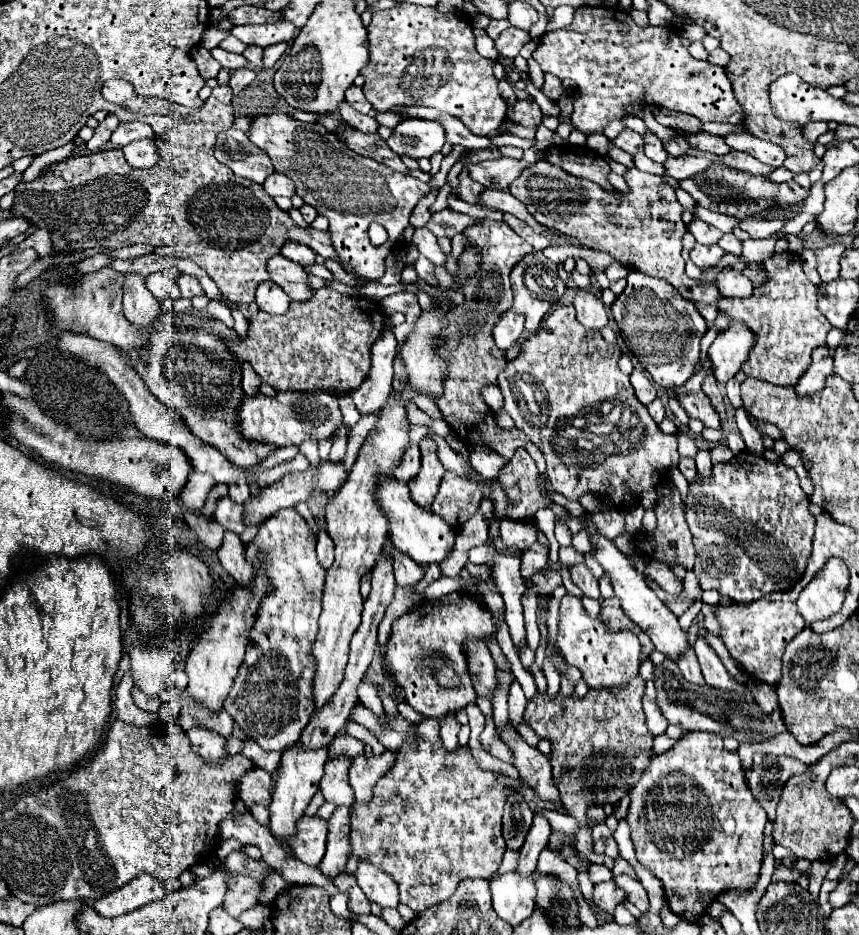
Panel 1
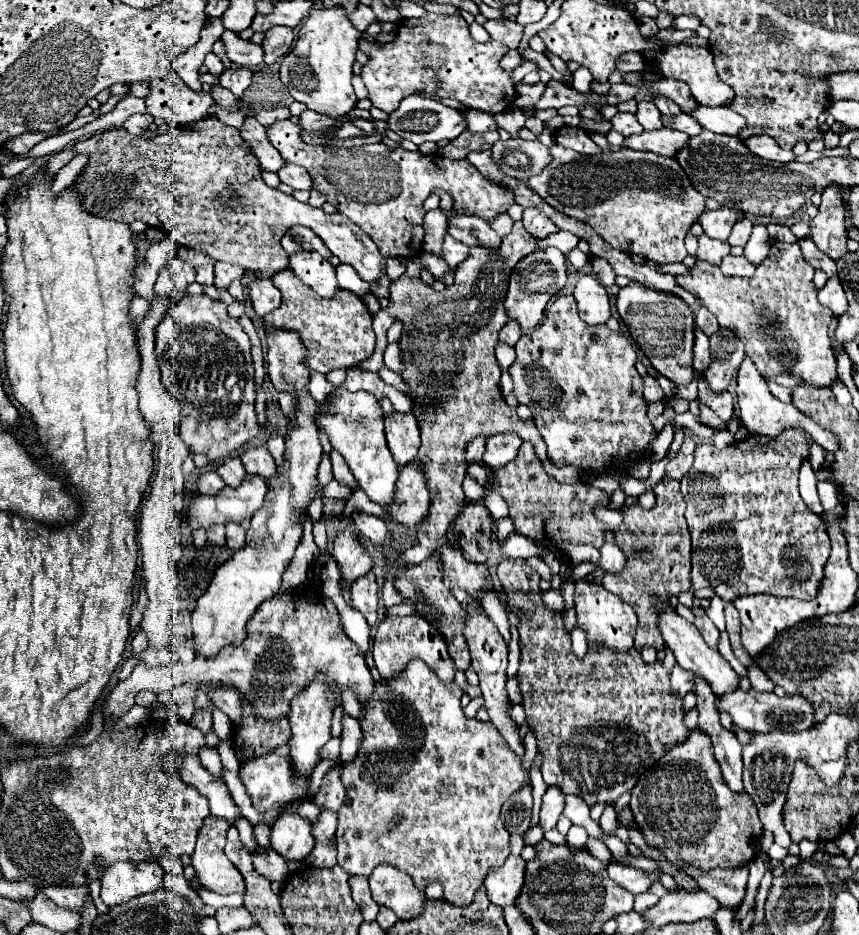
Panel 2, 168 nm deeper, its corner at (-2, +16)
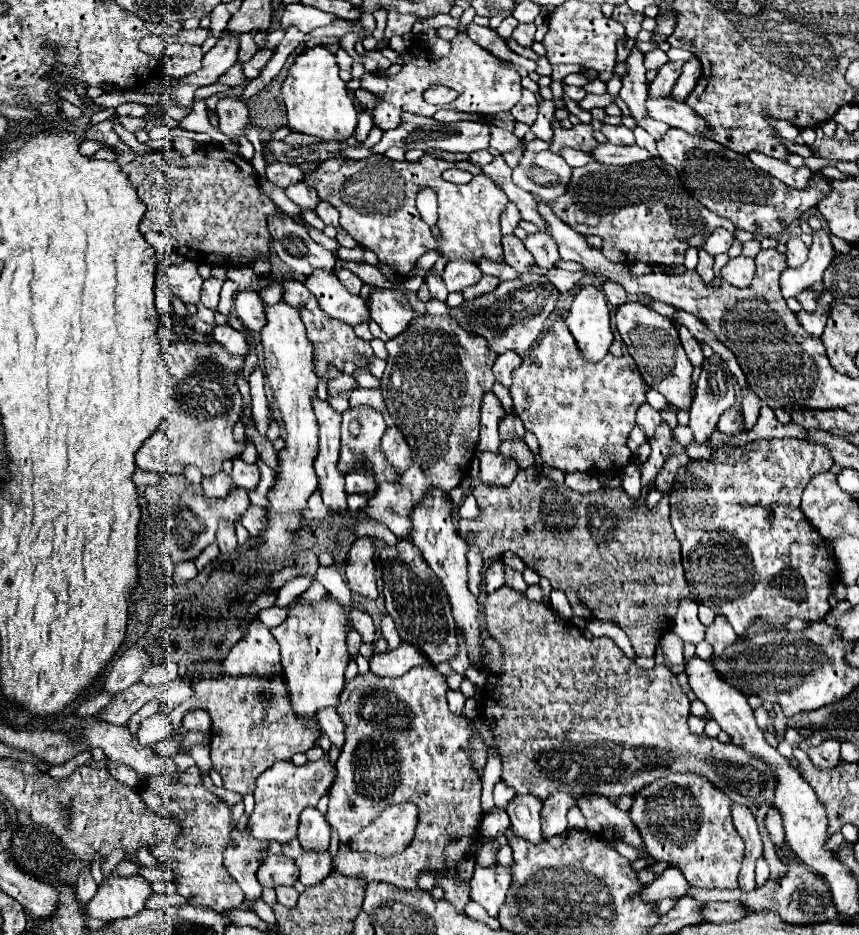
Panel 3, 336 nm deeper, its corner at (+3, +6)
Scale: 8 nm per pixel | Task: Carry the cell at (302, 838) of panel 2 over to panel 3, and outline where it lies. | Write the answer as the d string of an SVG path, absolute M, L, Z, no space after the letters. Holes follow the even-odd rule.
M276 854L276 856L270 856L266 858L258 872L256 872L258 880L262 886L280 886L280 884L286 884L286 886L292 886L296 880L298 880L298 870L296 870L296 862L284 854Z

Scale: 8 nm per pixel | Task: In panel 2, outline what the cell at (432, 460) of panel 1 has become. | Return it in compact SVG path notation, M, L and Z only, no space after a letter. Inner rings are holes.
M403 466L395 486L393 504L387 506L387 516L407 528L417 526L429 510L429 490L421 468Z

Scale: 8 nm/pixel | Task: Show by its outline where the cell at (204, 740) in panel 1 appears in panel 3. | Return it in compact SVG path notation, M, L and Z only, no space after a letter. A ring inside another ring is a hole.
M196 708L192 712L188 712L182 720L182 728L184 730L198 730L198 732L208 732L210 730L210 718L208 712L202 708Z

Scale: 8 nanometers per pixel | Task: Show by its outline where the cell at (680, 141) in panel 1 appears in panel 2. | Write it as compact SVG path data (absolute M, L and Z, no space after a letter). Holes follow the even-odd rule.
M653 94L653 102L663 112L663 116L675 116L681 112L681 108L675 102L671 102L669 98L665 98L663 94Z

